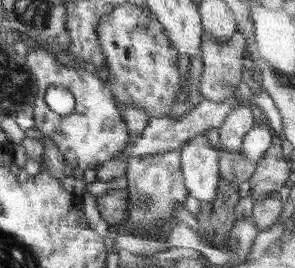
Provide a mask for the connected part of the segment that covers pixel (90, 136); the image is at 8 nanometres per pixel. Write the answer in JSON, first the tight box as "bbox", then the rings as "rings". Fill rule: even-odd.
{"bbox":[25,48,128,170],"rings":[[[30,48],[25,58],[27,67],[36,75],[37,95],[31,103],[35,119],[35,129],[48,135],[64,158],[73,168],[94,170],[106,161],[114,160],[116,155],[125,149],[128,141],[128,123],[122,119],[116,97],[108,85],[88,71],[78,71],[56,61],[54,50]],[[53,86],[66,87],[75,98],[75,108],[68,115],[54,113],[44,100],[46,91]]]}

